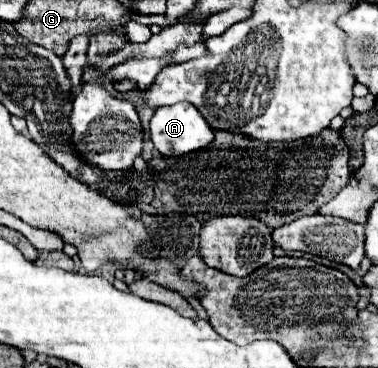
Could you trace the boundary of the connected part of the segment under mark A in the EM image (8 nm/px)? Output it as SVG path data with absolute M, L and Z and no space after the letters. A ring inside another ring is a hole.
M189 103L159 107L149 125L151 141L163 157L179 157L203 149L213 141L213 131Z

